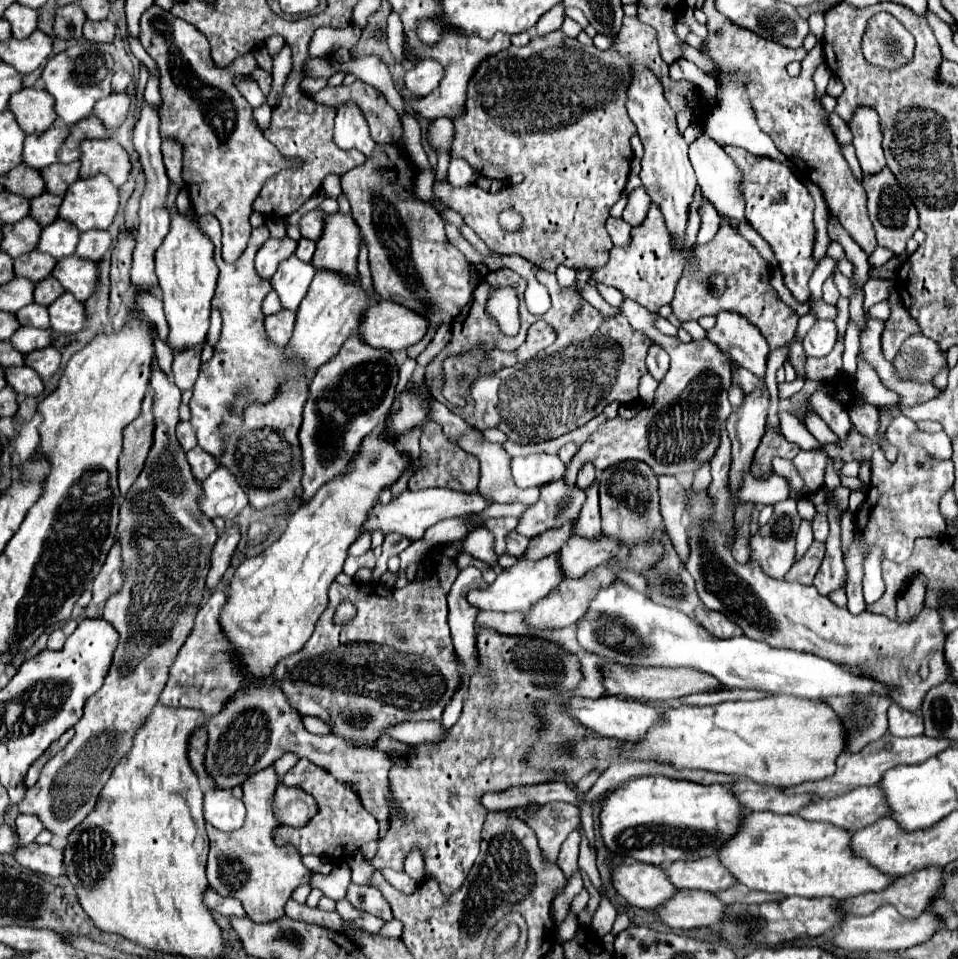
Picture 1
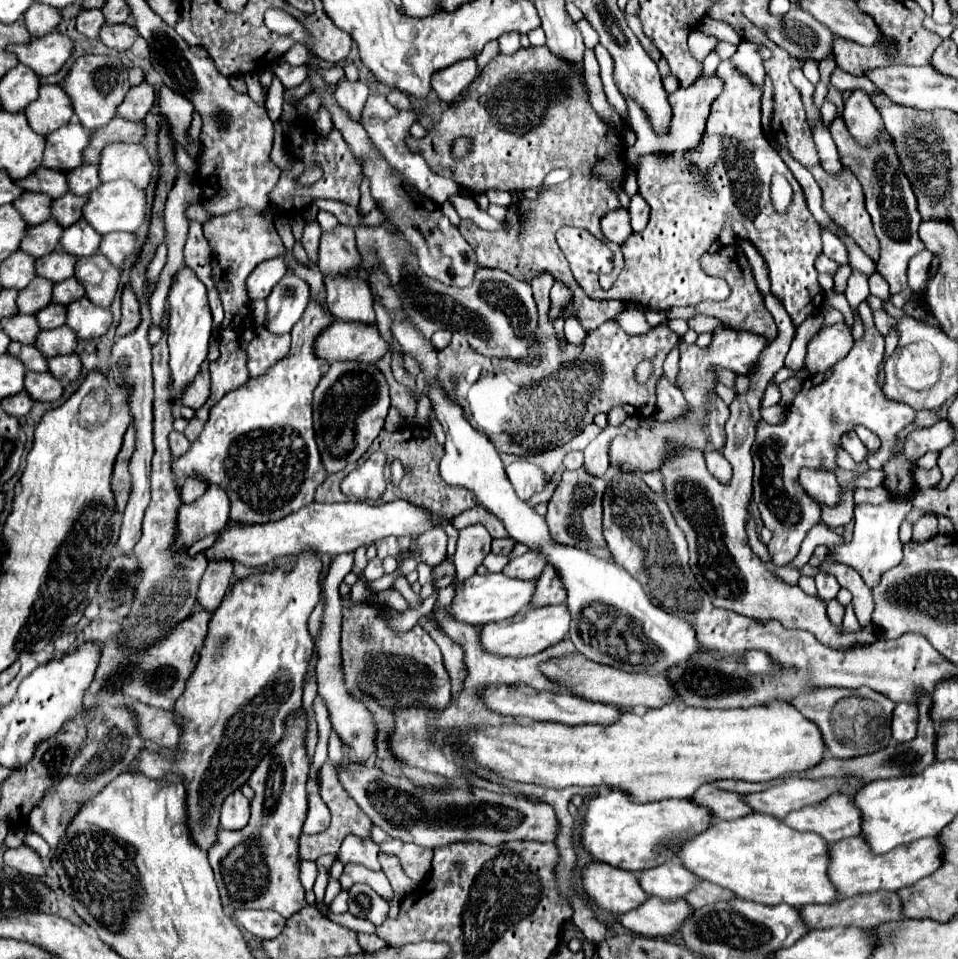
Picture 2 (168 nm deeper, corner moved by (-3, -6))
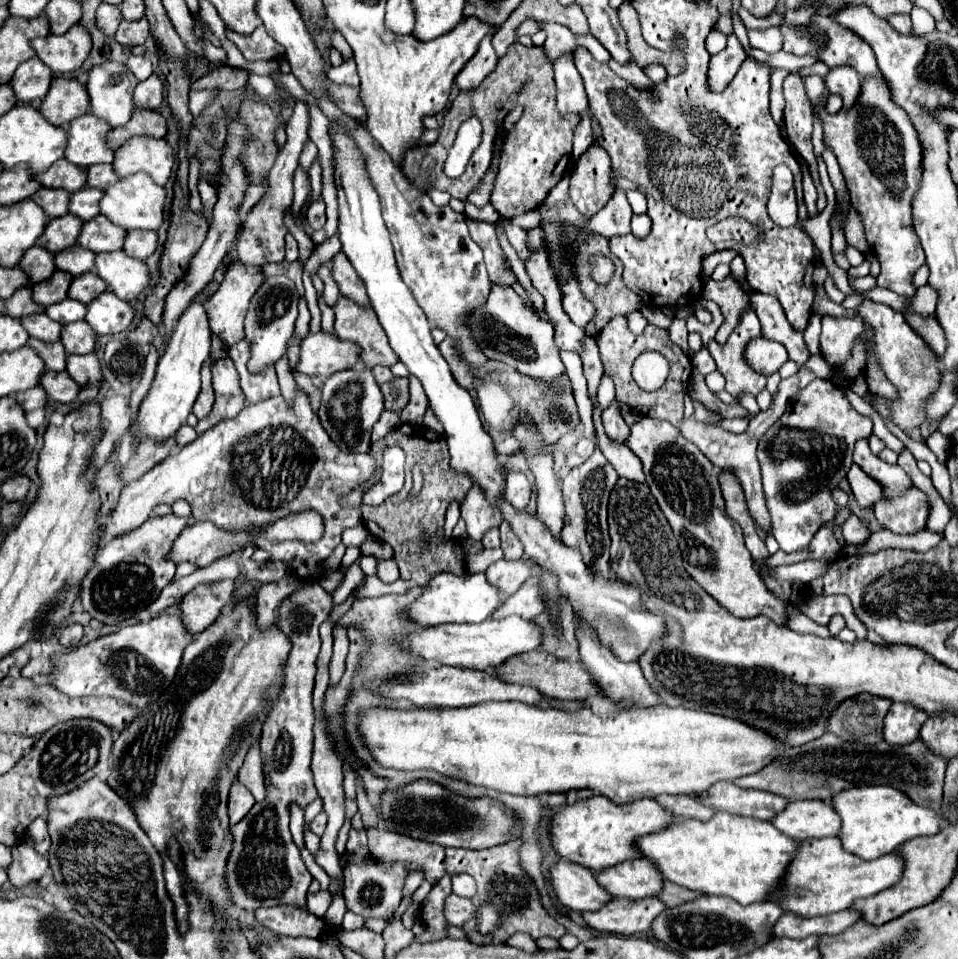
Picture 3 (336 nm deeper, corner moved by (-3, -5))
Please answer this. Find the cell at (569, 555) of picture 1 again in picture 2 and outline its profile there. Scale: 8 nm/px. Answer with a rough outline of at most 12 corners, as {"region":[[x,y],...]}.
{"region":[[554,565],[536,583],[532,605],[566,601],[566,587]]}

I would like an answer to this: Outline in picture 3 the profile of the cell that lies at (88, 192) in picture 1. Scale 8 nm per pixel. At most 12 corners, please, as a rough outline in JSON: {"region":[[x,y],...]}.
{"region":[[146,172],[118,180],[100,202],[126,230],[158,230],[166,188]]}

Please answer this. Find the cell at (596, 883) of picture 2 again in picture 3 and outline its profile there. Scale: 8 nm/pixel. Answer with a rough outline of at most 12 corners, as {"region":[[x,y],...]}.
{"region":[[566,860],[550,868],[558,902],[596,910],[612,900],[592,870]]}

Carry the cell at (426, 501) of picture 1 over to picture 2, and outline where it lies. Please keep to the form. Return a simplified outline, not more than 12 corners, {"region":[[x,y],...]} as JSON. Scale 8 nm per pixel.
{"region":[[390,501],[310,503],[272,523],[228,527],[206,549],[260,569],[304,549],[338,555],[446,517]]}

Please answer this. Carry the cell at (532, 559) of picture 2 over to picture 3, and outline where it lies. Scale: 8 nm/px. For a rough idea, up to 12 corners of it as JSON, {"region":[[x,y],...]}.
{"region":[[498,560],[486,570],[488,582],[504,596],[530,576],[530,564]]}

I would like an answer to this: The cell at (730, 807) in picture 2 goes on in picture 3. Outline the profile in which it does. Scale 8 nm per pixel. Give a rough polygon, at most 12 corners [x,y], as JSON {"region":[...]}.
{"region":[[656,796],[676,818],[710,820],[714,812],[700,808],[696,796]]}

